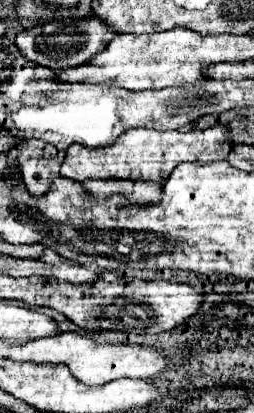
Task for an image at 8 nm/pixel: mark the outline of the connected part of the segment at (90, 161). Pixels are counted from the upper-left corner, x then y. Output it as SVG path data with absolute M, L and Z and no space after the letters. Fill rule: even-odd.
M217 124L217 126L207 128L207 130L191 128L187 132L183 132L183 130L159 132L159 130L135 128L135 130L129 130L129 132L121 134L111 146L105 146L105 148L85 148L83 144L71 144L67 148L67 158L61 164L61 176L77 180L77 182L79 180L87 180L87 178L93 178L93 180L97 180L97 178L129 178L129 180L157 180L157 182L165 182L167 176L171 174L171 170L181 163L209 164L209 162L215 162L215 160L225 160L229 152L231 152L229 128L225 128L223 124Z

